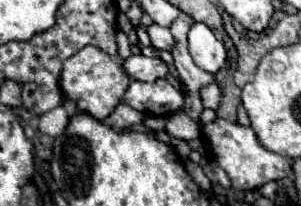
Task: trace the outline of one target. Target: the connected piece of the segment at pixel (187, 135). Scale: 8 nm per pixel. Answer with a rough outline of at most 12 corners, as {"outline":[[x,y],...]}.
{"outline":[[184,111],[166,119],[168,135],[192,141],[200,137],[200,125]]}

